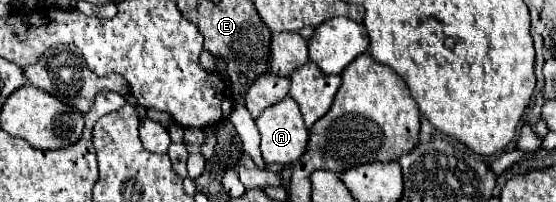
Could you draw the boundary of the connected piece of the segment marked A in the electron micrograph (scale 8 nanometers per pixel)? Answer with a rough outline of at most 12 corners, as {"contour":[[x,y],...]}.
{"contour":[[289,95],[255,123],[265,163],[291,165],[309,131]]}

